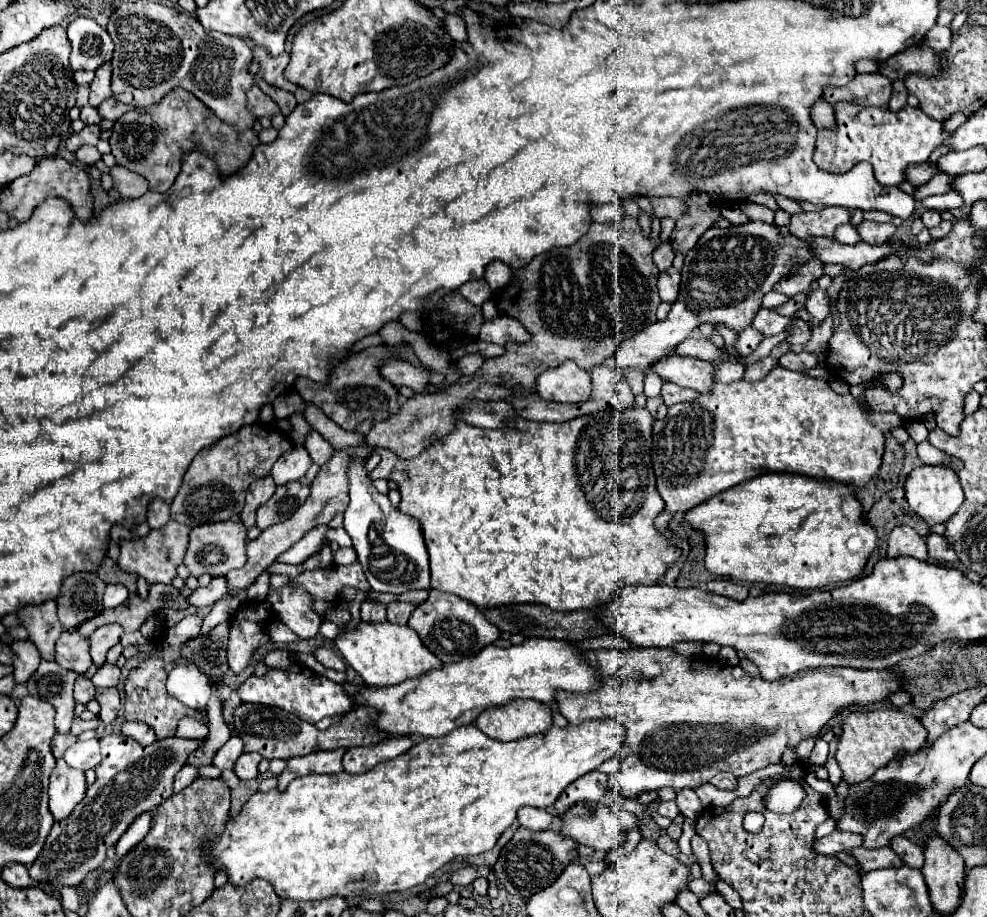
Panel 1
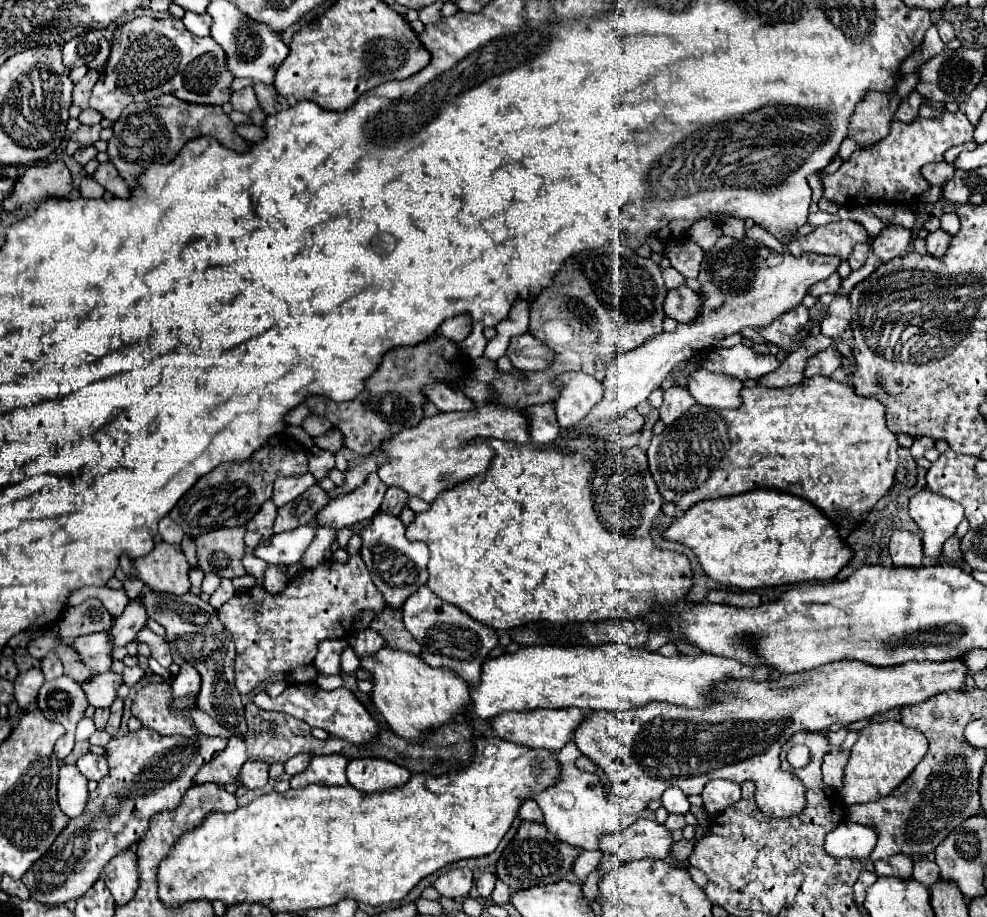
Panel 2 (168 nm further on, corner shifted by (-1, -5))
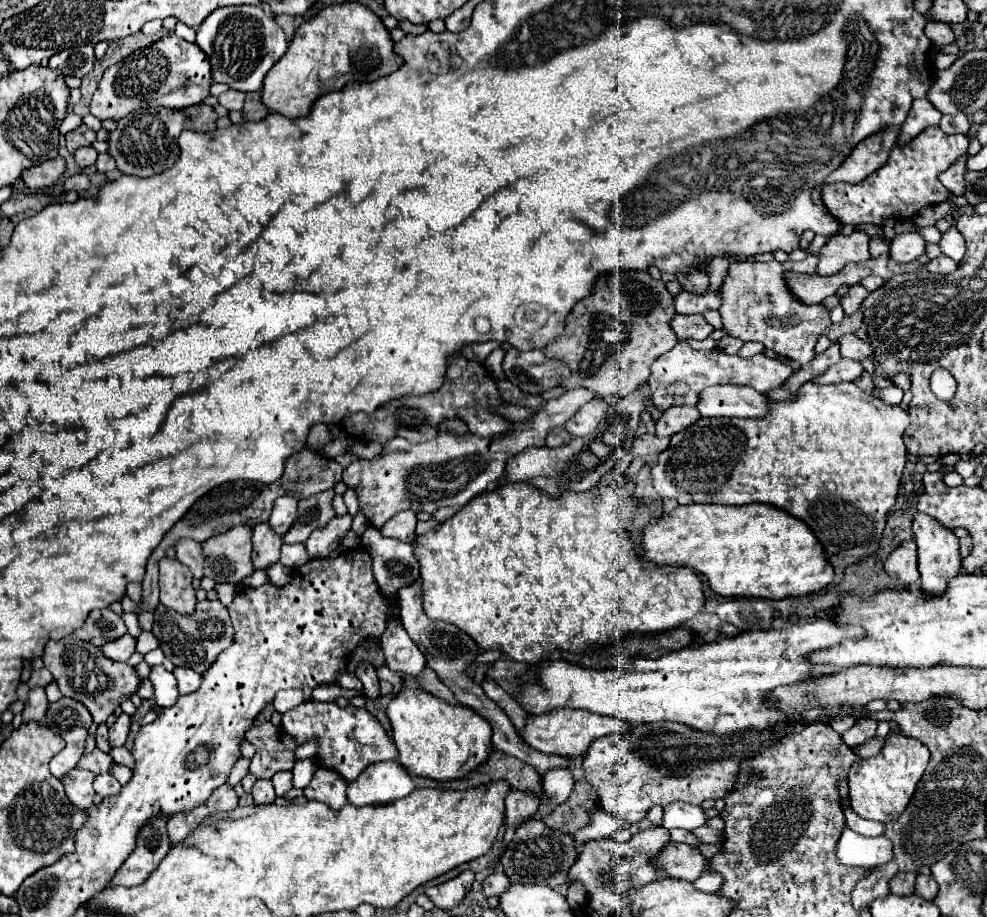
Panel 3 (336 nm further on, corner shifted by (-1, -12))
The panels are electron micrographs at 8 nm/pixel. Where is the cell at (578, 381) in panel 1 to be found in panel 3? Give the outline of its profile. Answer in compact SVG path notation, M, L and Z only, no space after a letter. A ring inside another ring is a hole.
M593 398L593 402L587 402L585 406L581 406L581 410L569 418L569 422L565 424L565 430L573 436L583 436L583 434L591 434L597 424L605 418L607 412L607 402L601 398Z

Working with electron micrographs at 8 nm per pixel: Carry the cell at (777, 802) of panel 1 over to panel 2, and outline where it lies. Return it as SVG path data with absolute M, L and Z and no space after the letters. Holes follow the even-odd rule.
M957 659L957 661L945 661L945 663L905 663L901 667L873 667L869 663L861 663L861 661L837 661L837 663L829 663L829 665L821 665L821 667L815 667L811 671L801 671L801 673L793 673L793 675L781 675L781 679L771 679L771 681L755 682L755 681L733 681L733 683L721 683L721 703L717 703L717 707L705 707L705 709L685 709L685 707L673 707L673 705L665 705L665 703L649 703L649 707L641 707L637 711L593 711L591 715L587 715L585 723L579 727L577 735L573 737L575 745L579 747L579 751L591 759L599 769L605 771L605 775L609 777L611 781L611 793L617 797L617 809L625 815L633 815L633 813L639 813L647 807L647 803L651 799L659 799L663 795L665 789L669 787L679 787L685 795L701 795L703 787L713 781L713 779L725 779L725 781L733 781L733 783L743 783L743 781L753 781L757 785L757 806L766 815L771 817L785 817L785 815L795 815L799 813L803 807L805 807L805 787L803 783L791 775L791 773L783 773L781 769L781 763L779 763L779 753L781 753L781 747L789 741L789 737L795 733L795 731L825 731L829 729L829 725L833 723L841 723L841 725L849 725L853 721L859 721L859 719L865 719L865 717L873 717L875 713L883 713L887 709L893 709L893 707L905 707L905 705L915 705L915 703L921 703L925 701L927 697L933 697L937 693L943 693L943 691L959 691L963 685L965 685L965 677L967 677L967 665Z

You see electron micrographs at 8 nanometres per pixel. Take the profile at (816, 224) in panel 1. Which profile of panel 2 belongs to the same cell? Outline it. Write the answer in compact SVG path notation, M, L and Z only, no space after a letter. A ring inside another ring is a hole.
M839 221L825 227L817 227L813 233L795 239L789 243L789 251L799 257L801 253L819 253L819 255L837 255L843 261L851 255L857 243L867 243L869 235L861 223Z

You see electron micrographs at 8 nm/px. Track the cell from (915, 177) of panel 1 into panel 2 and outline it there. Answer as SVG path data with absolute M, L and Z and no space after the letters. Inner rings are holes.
M941 161L941 163L925 165L925 167L921 169L921 173L925 175L925 179L929 179L929 183L931 183L931 185L939 185L939 187L941 187L945 181L949 181L949 179L953 177L955 167L953 167L951 163Z

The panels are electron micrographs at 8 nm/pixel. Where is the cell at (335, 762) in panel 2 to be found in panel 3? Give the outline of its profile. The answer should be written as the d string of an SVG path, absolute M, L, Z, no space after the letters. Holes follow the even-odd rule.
M319 766L313 780L303 790L303 794L307 800L319 800L337 810L347 802L345 790L347 790L347 782L343 778L339 778L339 774L335 770Z

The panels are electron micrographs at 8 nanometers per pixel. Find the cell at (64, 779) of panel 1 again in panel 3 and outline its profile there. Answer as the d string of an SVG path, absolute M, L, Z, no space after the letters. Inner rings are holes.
M73 768L69 774L61 778L65 786L65 794L73 802L73 806L81 810L89 810L93 806L93 796L95 796L93 778L95 778L93 772L79 770L79 768Z

